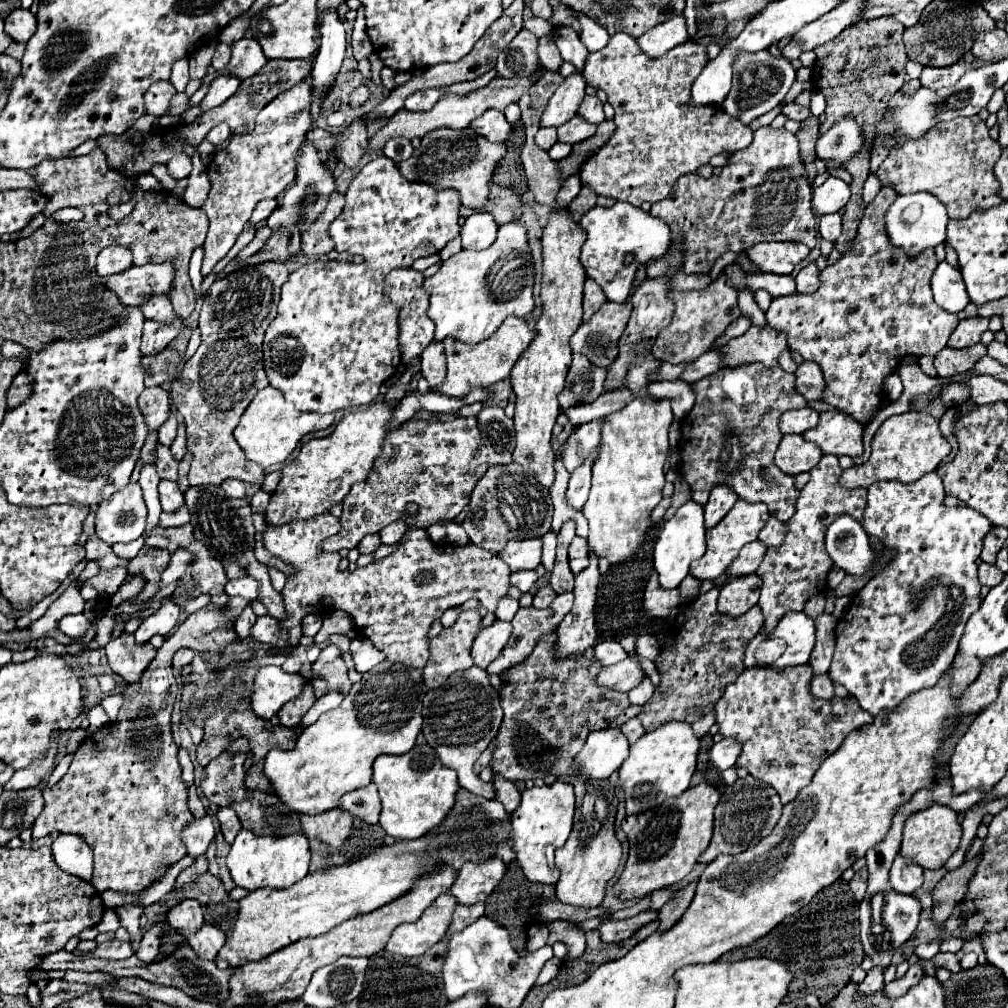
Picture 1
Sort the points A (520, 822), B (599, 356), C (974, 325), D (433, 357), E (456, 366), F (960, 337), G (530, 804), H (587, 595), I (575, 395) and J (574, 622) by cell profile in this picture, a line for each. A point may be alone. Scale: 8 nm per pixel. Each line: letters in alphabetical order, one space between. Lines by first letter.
A G
B
C F
D
E
H J
I

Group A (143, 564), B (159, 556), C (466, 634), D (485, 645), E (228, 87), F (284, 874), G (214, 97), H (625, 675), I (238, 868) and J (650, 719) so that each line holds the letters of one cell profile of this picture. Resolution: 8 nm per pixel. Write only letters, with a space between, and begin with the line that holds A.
A B
C
D
E G
F I
H
J

